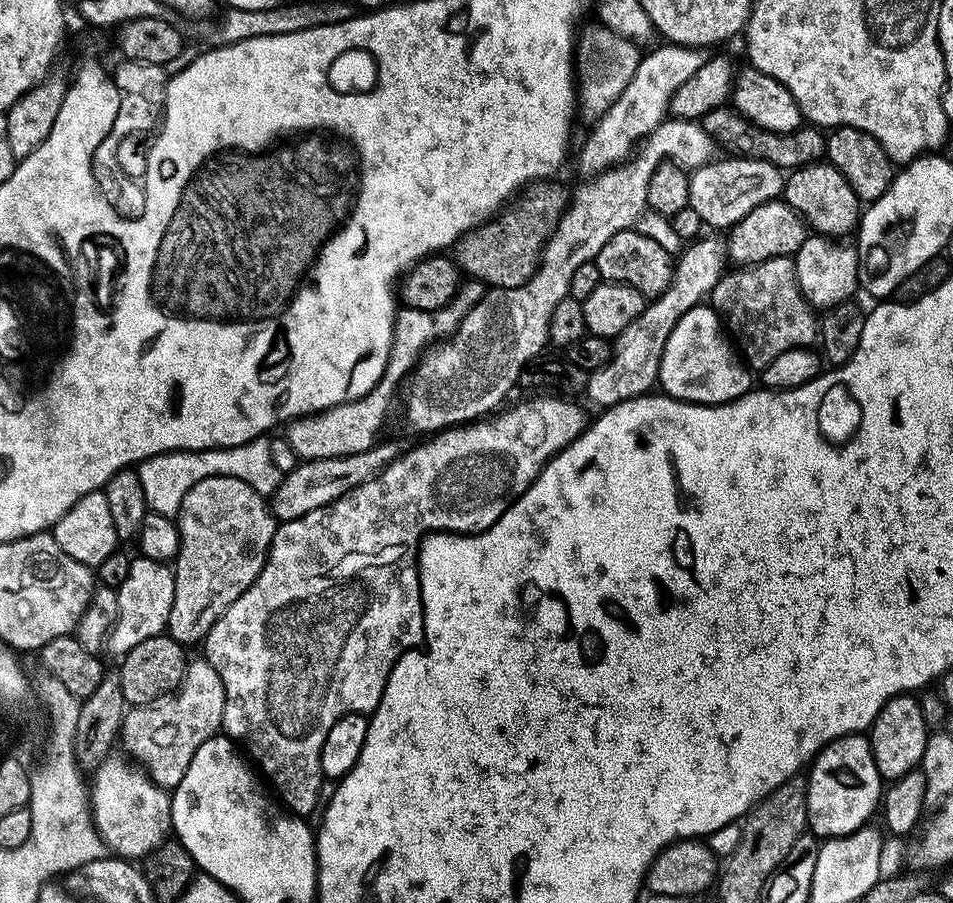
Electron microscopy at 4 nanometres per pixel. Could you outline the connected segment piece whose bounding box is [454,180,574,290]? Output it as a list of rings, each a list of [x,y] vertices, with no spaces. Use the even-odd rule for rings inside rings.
[[[558,180],[529,185],[514,207],[459,241],[454,249],[456,266],[473,281],[483,282],[491,289],[520,289],[540,267],[543,249],[561,224],[573,195]]]

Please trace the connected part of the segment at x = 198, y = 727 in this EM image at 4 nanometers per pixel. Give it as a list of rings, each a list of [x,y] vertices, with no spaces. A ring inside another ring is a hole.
[[[193,659],[187,668],[183,682],[178,691],[170,696],[165,696],[156,700],[146,707],[131,709],[124,718],[121,730],[122,746],[128,750],[127,755],[138,763],[160,788],[165,790],[175,790],[182,780],[186,778],[186,773],[190,770],[190,763],[194,760],[194,755],[206,744],[206,742],[219,735],[224,725],[226,694],[222,678],[208,663],[207,659]]]

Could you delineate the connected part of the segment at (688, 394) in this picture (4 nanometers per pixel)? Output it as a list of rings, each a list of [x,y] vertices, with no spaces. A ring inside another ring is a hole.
[[[699,306],[678,322],[666,343],[659,387],[663,395],[682,400],[685,404],[732,404],[753,391],[750,373],[748,364],[741,359],[733,341],[726,335],[719,313],[711,306]]]

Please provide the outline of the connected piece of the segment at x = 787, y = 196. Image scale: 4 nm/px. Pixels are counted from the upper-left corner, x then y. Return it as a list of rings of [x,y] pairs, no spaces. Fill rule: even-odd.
[[[805,164],[804,167],[795,169],[784,181],[782,199],[803,218],[815,235],[827,236],[840,242],[859,229],[862,219],[860,199],[858,194],[854,194],[854,186],[850,186],[850,182],[842,178],[833,164]]]

